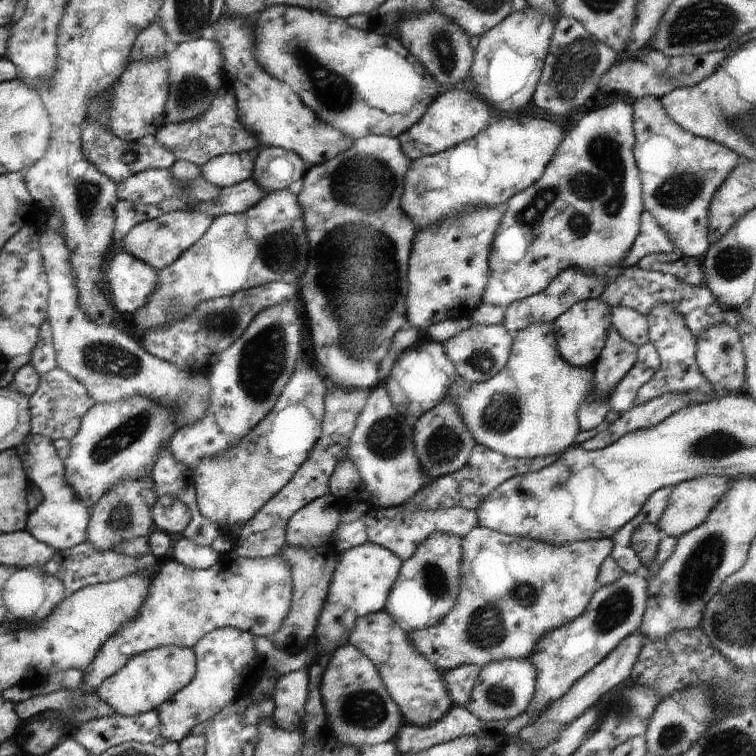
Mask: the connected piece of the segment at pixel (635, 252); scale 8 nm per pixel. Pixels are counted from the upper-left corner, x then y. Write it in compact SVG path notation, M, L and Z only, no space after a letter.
M647 210L642 215L642 225L640 226L639 236L632 242L632 249L622 262L622 268L635 266L643 256L650 253L672 252L674 243L659 223L650 216Z

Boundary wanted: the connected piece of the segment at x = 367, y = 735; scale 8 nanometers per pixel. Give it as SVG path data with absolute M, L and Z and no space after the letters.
M344 644L331 654L321 678L321 695L327 722L325 728L336 740L352 746L380 745L402 728L400 707L384 686L374 663L357 647Z

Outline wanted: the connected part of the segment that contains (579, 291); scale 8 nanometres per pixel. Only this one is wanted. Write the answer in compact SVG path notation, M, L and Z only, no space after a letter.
M572 266L564 270L543 293L524 298L522 301L512 302L512 305L508 305L506 310L504 310L504 321L501 325L514 335L516 332L530 326L530 324L553 322L558 316L564 314L570 306L574 306L576 302L600 298L606 282L606 278L596 278L592 274L586 274L580 268Z

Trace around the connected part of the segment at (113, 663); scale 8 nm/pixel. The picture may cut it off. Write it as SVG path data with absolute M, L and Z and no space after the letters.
M280 553L270 558L251 559L232 556L209 569L187 567L175 558L163 561L156 577L152 580L150 594L140 612L103 646L96 660L83 671L83 681L80 685L82 694L87 696L94 692L98 693L104 682L118 674L139 654L169 646L194 649L207 634L216 629L232 627L248 631L258 638L270 638L280 630L284 620L288 617L289 611L292 609L293 594L295 594L295 588L293 587L291 566Z

